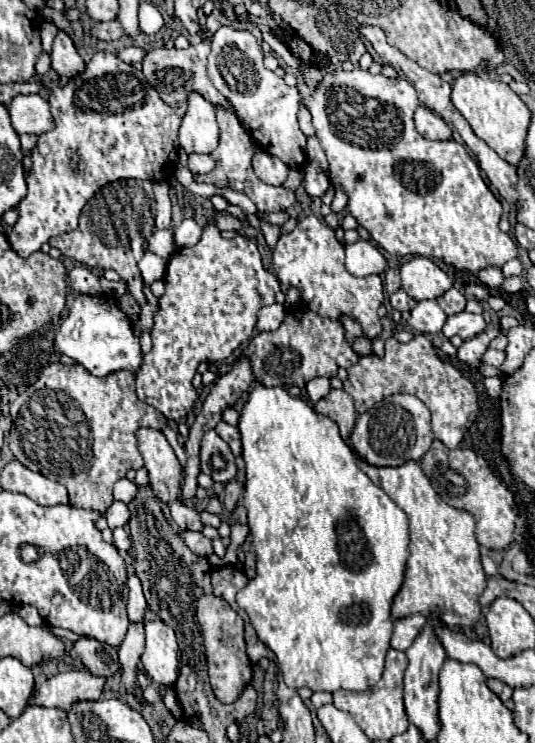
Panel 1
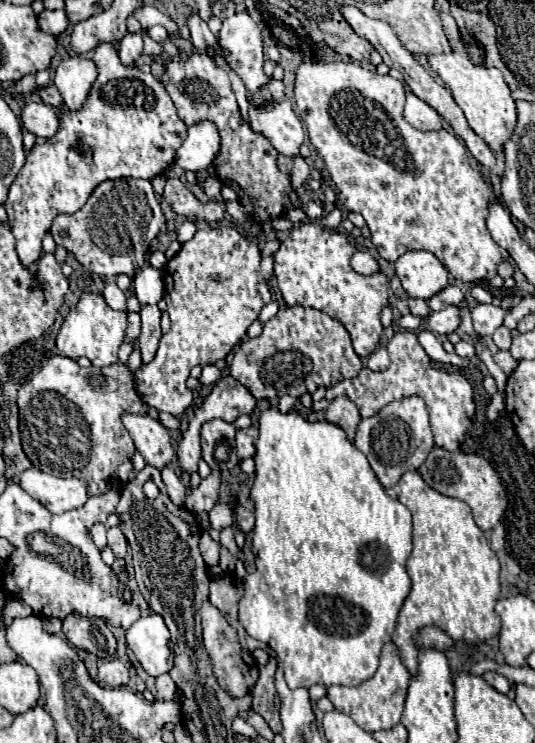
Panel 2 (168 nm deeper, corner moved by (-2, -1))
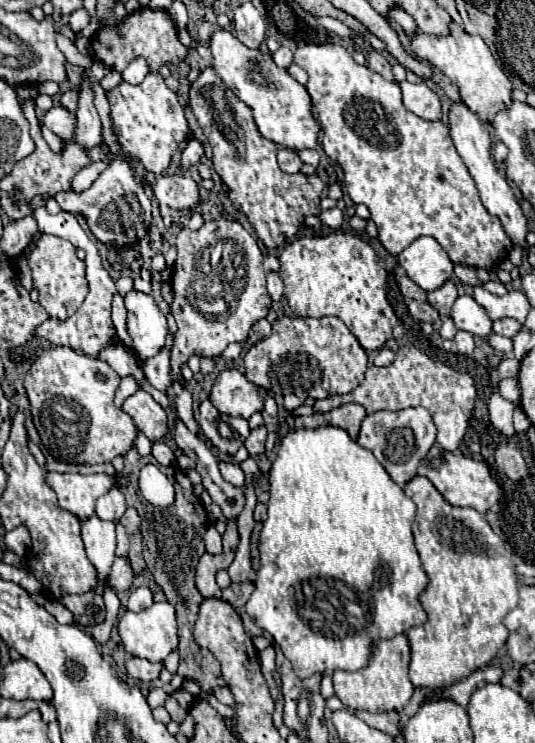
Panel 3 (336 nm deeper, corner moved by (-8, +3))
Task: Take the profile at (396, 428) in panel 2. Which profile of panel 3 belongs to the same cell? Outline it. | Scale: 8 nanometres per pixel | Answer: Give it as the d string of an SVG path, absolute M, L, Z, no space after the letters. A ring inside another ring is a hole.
M424 407L402 411L376 411L372 415L366 415L358 437L358 443L374 453L374 457L382 463L382 467L400 487L404 487L416 475L420 459L426 457L434 441L436 441L436 427L430 419L430 413Z

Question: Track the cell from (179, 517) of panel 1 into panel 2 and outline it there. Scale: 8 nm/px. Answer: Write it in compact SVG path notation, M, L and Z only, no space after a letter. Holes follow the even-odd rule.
M164 467L164 471L162 471L162 481L164 481L164 485L166 485L166 493L168 493L168 497L172 499L172 503L174 503L176 507L184 509L186 489L184 489L180 477L174 473L172 467Z

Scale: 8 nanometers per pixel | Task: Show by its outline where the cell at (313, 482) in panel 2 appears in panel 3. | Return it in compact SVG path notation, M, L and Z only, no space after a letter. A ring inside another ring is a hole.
M318 427L318 429L290 431L290 433L282 439L282 445L280 445L280 449L278 449L278 457L276 457L276 461L274 461L272 467L270 467L270 477L268 477L268 481L270 481L268 519L264 521L264 527L262 527L262 533L260 533L260 545L258 545L262 567L258 569L256 589L254 589L254 593L250 595L250 599L248 599L248 603L246 603L246 611L256 619L256 625L258 625L258 627L266 629L266 631L274 637L276 645L280 645L282 653L290 659L290 663L292 663L292 667L294 667L294 671L296 671L296 675L298 675L300 679L306 679L306 677L310 677L310 675L314 675L314 673L332 673L332 671L336 671L336 669L356 671L358 667L364 667L364 663L366 663L366 659L368 659L368 653L370 653L370 641L374 641L374 639L390 639L390 637L394 637L394 635L398 635L398 633L406 633L408 629L418 627L418 625L424 625L424 623L428 621L428 615L426 615L426 611L424 611L424 607L422 607L422 603L420 603L420 593L426 589L426 585L428 585L428 577L426 577L426 573L424 573L424 569L422 569L422 563L420 563L418 551L416 551L416 547L414 547L412 529L410 529L410 525L412 525L412 521L414 521L414 515L416 515L416 505L414 505L414 501L404 493L404 489L398 487L398 485L388 477L386 469L378 463L378 459L376 459L368 449L364 449L364 447L360 447L356 441L352 441L350 435L346 435L346 431L342 431L340 427Z

